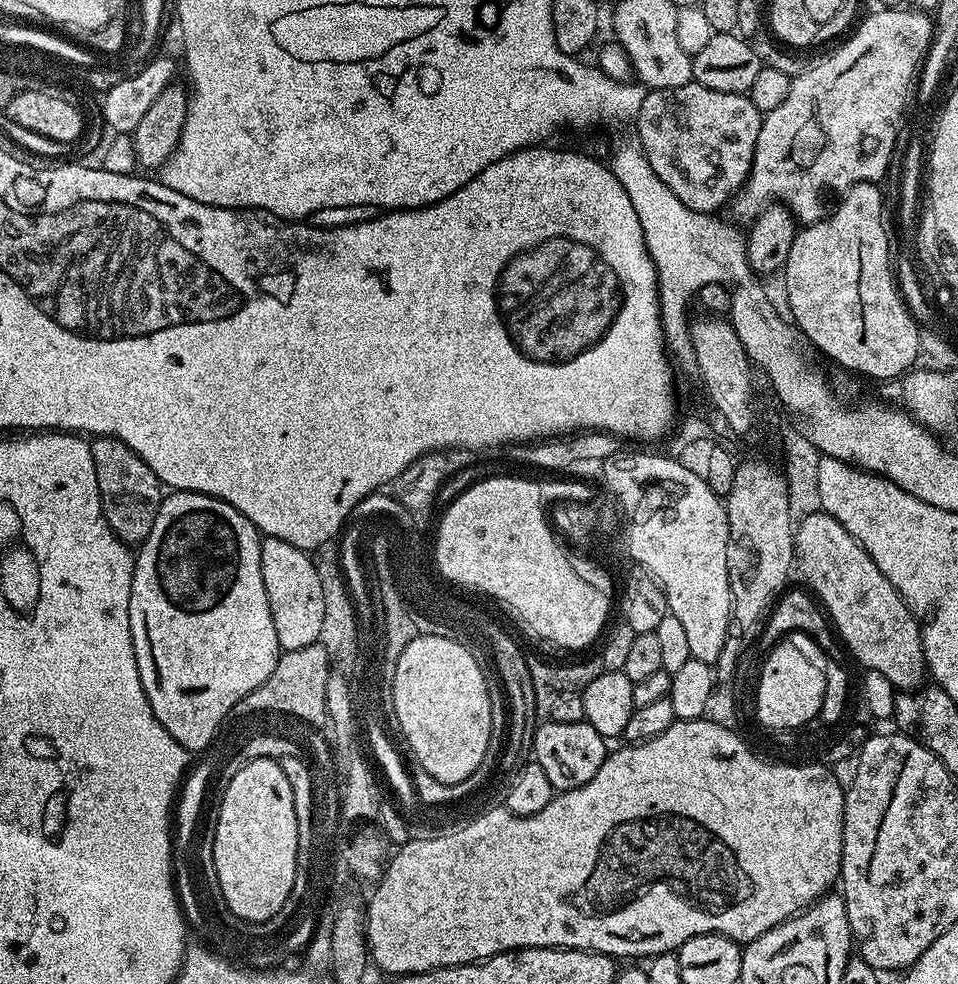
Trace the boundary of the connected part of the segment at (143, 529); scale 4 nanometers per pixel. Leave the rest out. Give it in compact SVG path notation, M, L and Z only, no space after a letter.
M114 436L93 437L90 442L91 457L94 463L95 478L98 481L98 490L100 496L100 512L108 522L107 527L115 533L117 537L129 546L138 546L142 544L149 536L153 528L154 518L157 516L157 510L160 508L162 499L162 485L160 480L150 470L150 466L124 442Z

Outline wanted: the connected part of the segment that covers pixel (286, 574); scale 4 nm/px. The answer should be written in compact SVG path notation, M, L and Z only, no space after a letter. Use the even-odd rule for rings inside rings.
M264 536L260 541L262 550L262 582L266 582L266 602L270 602L270 618L274 618L274 634L278 634L278 642L284 652L302 650L302 646L317 643L321 631L322 616L325 603L322 598L321 579L318 576L313 557L305 549L290 546L290 542L282 542L282 538Z

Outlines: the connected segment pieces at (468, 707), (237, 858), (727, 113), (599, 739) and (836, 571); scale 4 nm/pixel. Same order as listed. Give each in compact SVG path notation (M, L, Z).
M414 637L398 658L390 693L401 726L400 735L404 737L411 759L440 783L462 782L478 770L486 754L487 743L490 742L491 702L494 699L493 693L488 693L486 681L471 654L462 645L449 642L445 637Z
M252 760L241 763L240 769L228 784L223 785L222 791L224 797L220 800L220 813L214 816L216 833L211 846L221 898L238 918L262 923L279 913L295 882L299 834L298 818L294 814L294 790L290 790L290 782L277 761Z
M693 82L677 88L653 88L645 91L642 98L642 106L638 110L634 121L634 127L636 127L637 134L640 135L638 137L640 149L644 151L644 156L650 162L650 166L654 166L654 174L658 174L658 178L662 178L662 182L666 182L666 186L670 186L670 190L674 190L674 194L678 194L680 201L686 206L690 206L690 210L716 214L720 212L719 208L723 204L725 207L731 201L732 197L739 192L740 187L748 180L748 175L752 169L752 159L754 158L754 146L758 142L758 130L760 129L761 119L762 113L754 106L754 102L747 94L710 90L706 86Z
M550 719L536 725L536 733L533 731L530 736L530 748L532 744L532 752L536 755L534 762L546 770L546 778L550 778L557 793L581 788L598 774L598 766L602 766L610 748L604 745L607 744L605 737L600 736L594 726L587 722L554 722Z
M823 510L815 511L801 524L799 521L795 525L794 560L798 565L798 572L808 579L807 587L811 595L822 605L835 635L842 641L850 656L861 664L861 669L890 678L897 690L915 690L921 687L926 680L926 665L920 624L914 618L914 614L908 609L906 602L902 602L898 590L890 586L886 574L882 574L878 566L874 566L874 558L870 558L864 547L848 533L846 526L842 526L842 522L838 522Z

